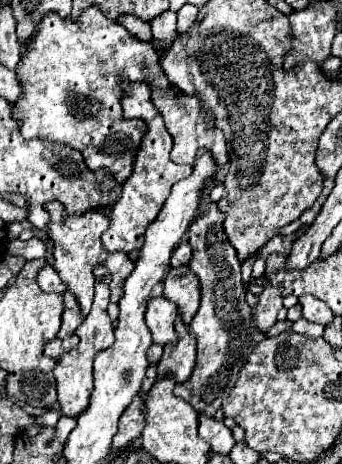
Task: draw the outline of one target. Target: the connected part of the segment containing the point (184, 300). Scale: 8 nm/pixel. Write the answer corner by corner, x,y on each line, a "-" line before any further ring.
190,266
172,268
164,282
164,296
178,306
184,314
184,322
188,324
200,306
200,286
198,278
194,278

